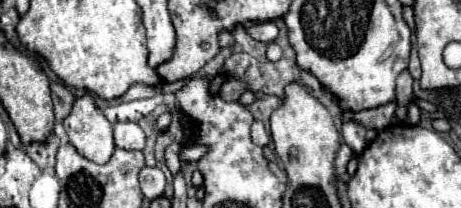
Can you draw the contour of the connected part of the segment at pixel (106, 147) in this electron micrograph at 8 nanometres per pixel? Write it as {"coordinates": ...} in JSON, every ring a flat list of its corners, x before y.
{"coordinates":[[90,95,76,99,72,113,62,123,70,143,82,157,94,163,106,163,112,157,116,149,112,123,94,105]]}

